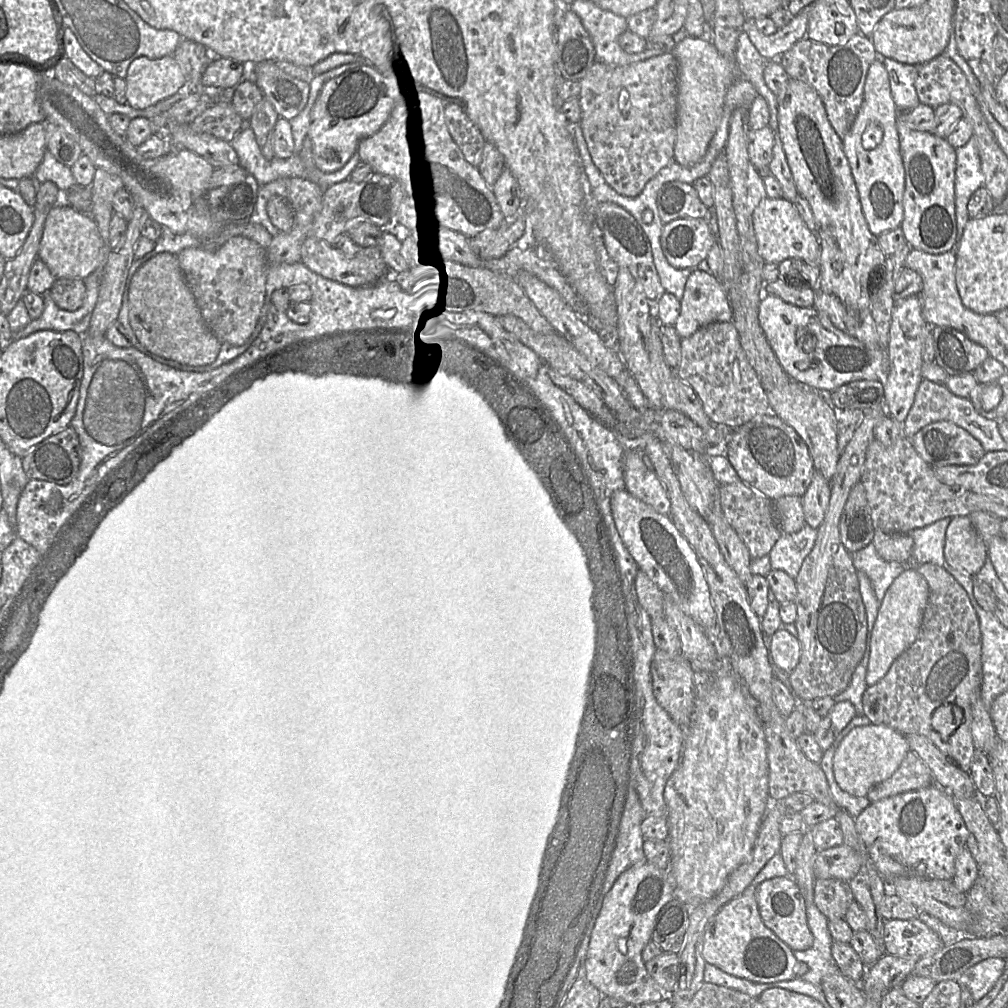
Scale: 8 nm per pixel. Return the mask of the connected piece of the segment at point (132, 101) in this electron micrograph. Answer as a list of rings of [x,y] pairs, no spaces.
[[[168,55],[157,59],[136,58],[124,80],[127,103],[136,109],[146,109],[187,88],[179,64]]]

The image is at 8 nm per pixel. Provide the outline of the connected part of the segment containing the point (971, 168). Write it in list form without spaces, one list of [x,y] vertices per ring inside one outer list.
[[[973,136],[965,145],[956,148],[955,153],[954,190],[958,243],[970,219],[967,209],[968,201],[978,188],[984,186],[984,174],[981,169],[976,139]]]

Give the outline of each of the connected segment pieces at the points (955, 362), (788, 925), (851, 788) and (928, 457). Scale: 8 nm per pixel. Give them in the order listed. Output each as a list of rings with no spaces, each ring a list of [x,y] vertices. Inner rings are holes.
[[[930,326],[933,336],[935,362],[949,375],[972,373],[989,356],[983,346],[962,332],[947,326]]]
[[[776,877],[763,881],[755,890],[755,899],[765,926],[792,951],[805,951],[812,947],[813,934],[807,922],[805,901],[792,877]]]
[[[880,724],[852,729],[841,741],[833,759],[833,772],[838,786],[855,797],[865,797],[876,785],[889,779],[899,768],[909,745],[906,736]]]
[[[937,421],[911,438],[919,456],[931,466],[976,465],[986,454],[981,443],[963,428]]]

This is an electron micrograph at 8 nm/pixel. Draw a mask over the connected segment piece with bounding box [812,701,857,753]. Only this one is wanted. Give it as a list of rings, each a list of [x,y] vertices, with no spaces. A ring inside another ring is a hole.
[[[842,701],[836,703],[831,711],[824,717],[813,737],[821,750],[825,753],[833,744],[839,733],[857,716],[857,712],[852,703]]]

